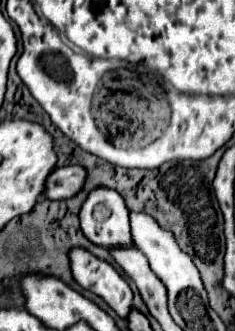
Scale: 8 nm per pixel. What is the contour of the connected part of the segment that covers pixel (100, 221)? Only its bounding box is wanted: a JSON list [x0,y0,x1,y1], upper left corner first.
[80,186,132,246]

